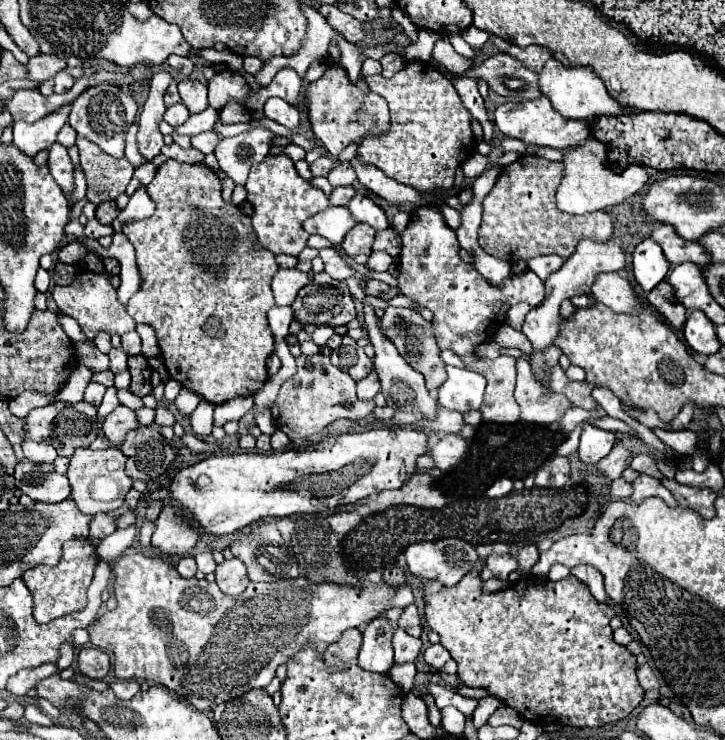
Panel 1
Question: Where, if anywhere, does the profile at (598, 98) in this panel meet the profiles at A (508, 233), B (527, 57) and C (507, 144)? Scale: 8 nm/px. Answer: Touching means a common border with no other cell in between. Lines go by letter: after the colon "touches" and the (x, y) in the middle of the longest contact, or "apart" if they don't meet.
A: apart
B: touches (543, 64)
C: apart

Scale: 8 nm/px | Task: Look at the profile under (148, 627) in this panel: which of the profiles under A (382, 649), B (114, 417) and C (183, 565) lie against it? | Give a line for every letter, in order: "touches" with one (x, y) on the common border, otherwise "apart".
A: touches (371, 620)
B: apart
C: touches (179, 574)

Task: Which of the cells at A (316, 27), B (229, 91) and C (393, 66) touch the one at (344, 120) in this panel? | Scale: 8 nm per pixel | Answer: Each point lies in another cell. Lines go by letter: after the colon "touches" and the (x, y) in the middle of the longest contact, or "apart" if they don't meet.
A: touches (328, 50)
B: apart
C: apart

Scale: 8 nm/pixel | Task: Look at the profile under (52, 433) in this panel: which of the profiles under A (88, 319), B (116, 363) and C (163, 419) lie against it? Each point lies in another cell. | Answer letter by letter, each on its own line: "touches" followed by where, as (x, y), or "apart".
A: apart
B: apart
C: apart

